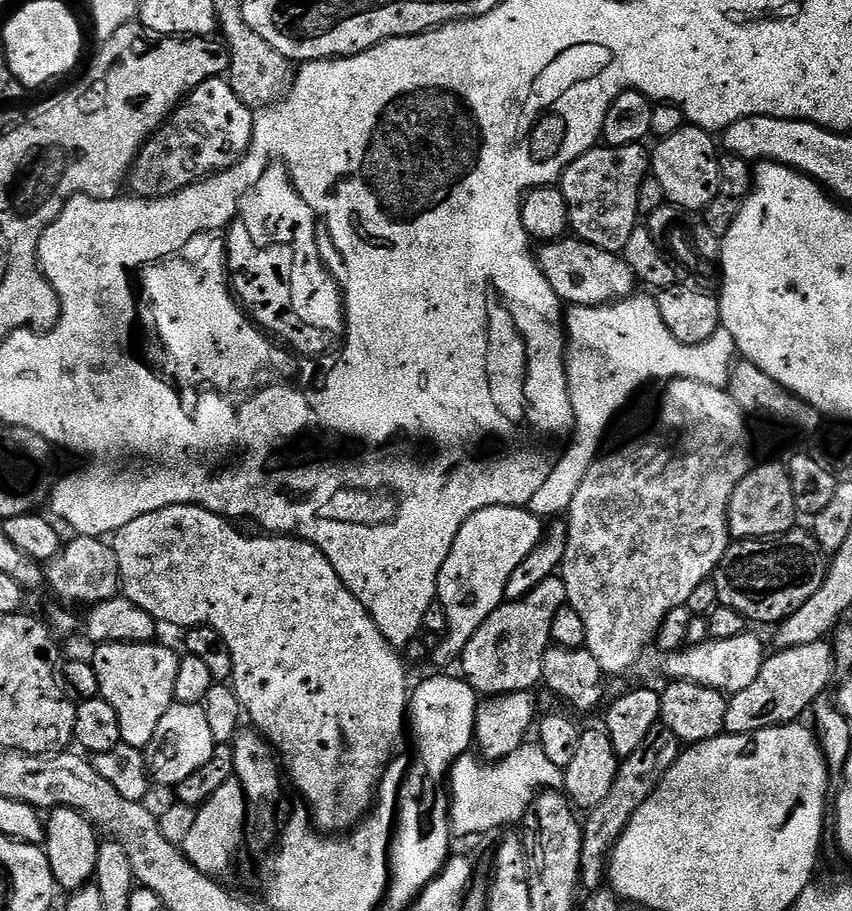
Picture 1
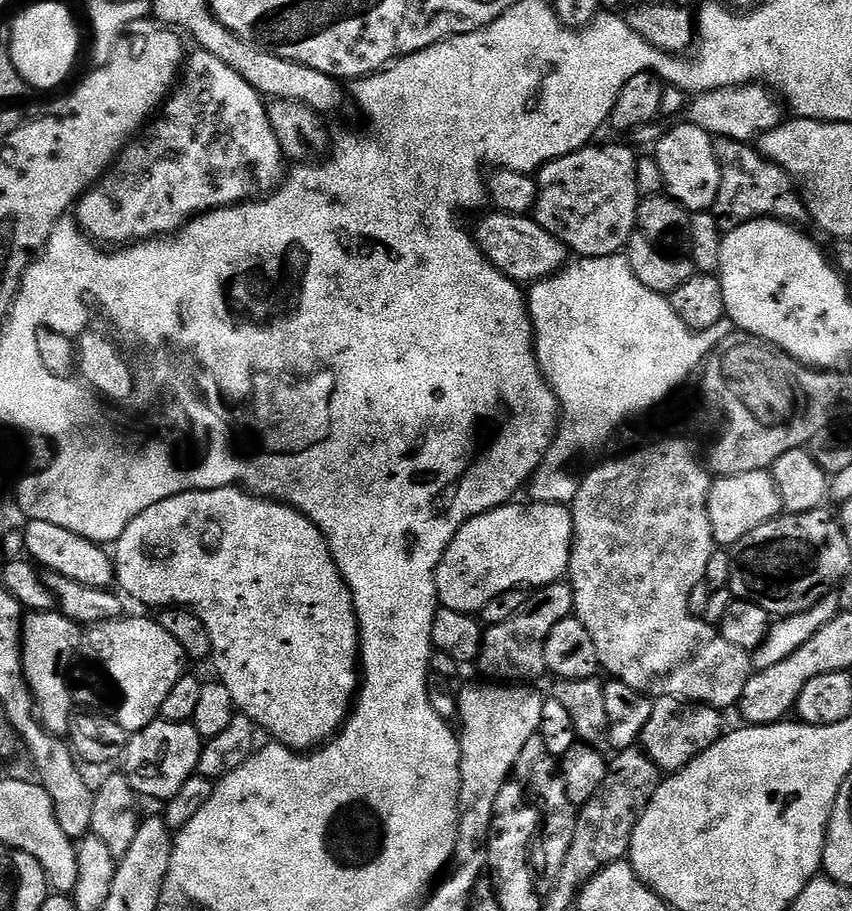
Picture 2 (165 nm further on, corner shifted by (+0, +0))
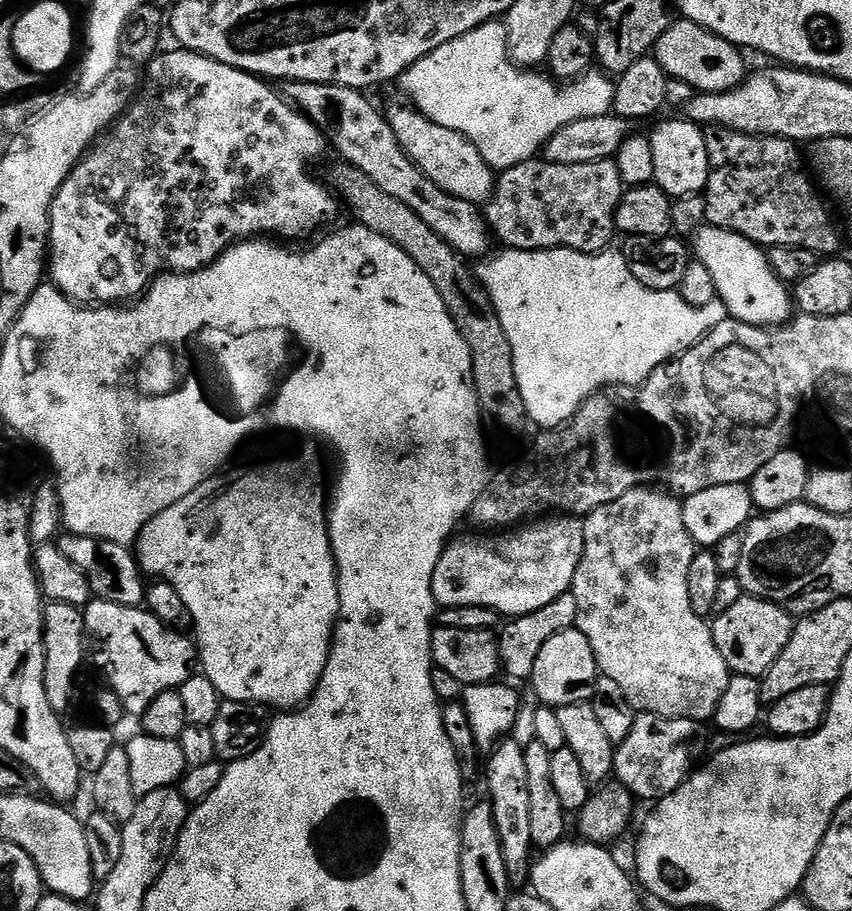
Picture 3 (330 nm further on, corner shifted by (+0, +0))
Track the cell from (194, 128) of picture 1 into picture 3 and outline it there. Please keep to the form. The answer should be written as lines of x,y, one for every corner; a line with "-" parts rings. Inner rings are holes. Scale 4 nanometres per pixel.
161,51
148,61
142,72
138,95
133,99
128,111
108,129
98,146
93,147
76,165
76,169
68,175
52,203
48,229
50,280
59,288
60,293
81,306
123,305
139,297
156,277
177,272
197,272
207,268
223,252
242,240
264,238
272,234
268,232
281,232
285,241
296,242
292,240
306,235
307,232
316,232
319,228
327,229
335,225
335,220
339,218
340,212
342,213
341,201
325,185
324,189
312,173
312,163
323,154
324,148
326,149
324,135
299,108
289,104
277,89
277,93
272,89
275,87
271,83
265,82
259,76
252,76
234,66
226,66
197,52
175,51

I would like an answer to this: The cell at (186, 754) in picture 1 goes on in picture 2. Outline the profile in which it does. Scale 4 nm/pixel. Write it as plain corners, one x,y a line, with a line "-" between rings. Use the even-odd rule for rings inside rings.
157,718
142,731
131,733
128,748
122,757
123,775
128,777
137,797
149,796
152,800
167,802
178,794
178,790
182,790
189,778
197,775
201,747
202,737
190,722
179,724

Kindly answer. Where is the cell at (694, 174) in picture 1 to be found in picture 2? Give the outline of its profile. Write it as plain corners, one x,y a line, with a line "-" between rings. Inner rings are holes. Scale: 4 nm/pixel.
681,122
677,128
663,133
654,145
654,155
662,170
664,192
684,207
689,213
706,212
718,198
720,167
714,154
714,138
698,126

